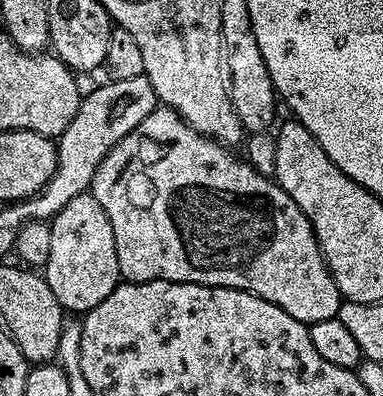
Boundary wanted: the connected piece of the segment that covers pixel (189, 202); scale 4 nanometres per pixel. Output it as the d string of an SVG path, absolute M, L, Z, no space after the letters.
M159 105L124 141L120 141L106 154L104 161L100 161L100 169L96 169L94 180L90 183L90 191L100 201L100 209L108 213L108 221L112 225L112 237L116 237L116 261L118 262L119 276L127 283L147 283L153 279L163 279L173 283L199 283L205 287L231 287L237 291L247 291L288 313L288 317L296 317L296 321L312 324L316 321L328 321L338 318L338 310L344 302L342 294L336 289L336 281L322 255L320 245L314 236L312 225L308 217L288 197L288 193L271 176L261 175L245 158L237 159L235 152L225 143L218 143L192 129L170 107Z

